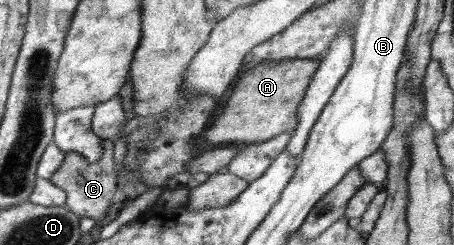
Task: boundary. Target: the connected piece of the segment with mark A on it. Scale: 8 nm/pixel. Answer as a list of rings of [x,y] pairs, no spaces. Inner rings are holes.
[[[284,58],[278,61],[266,60],[251,70],[242,70],[226,106],[207,131],[206,148],[224,145],[243,147],[282,133],[292,136],[299,122],[298,106],[320,64],[321,58]]]

